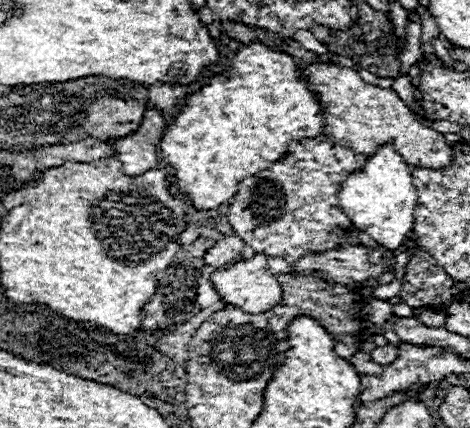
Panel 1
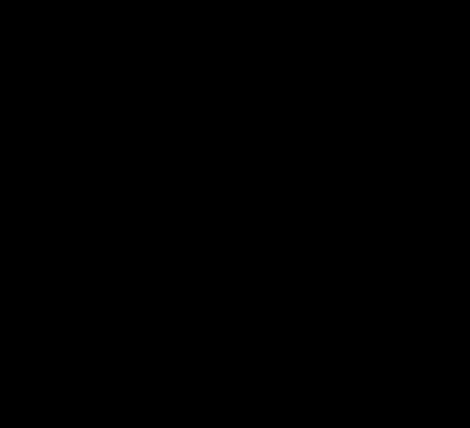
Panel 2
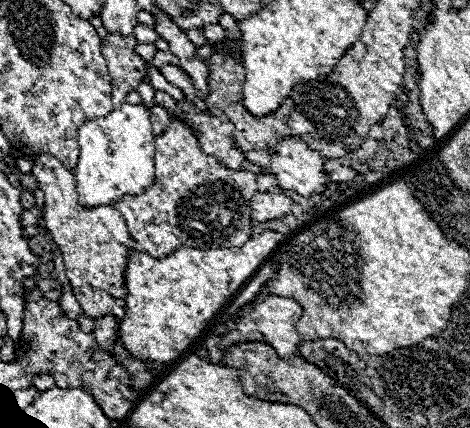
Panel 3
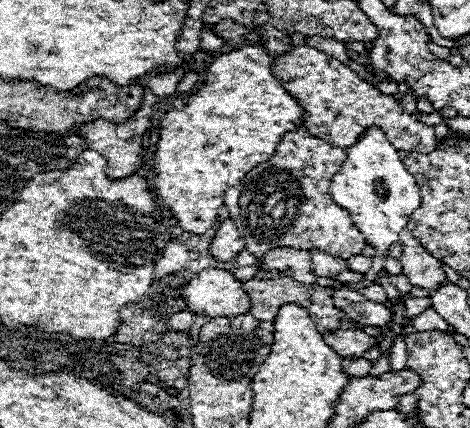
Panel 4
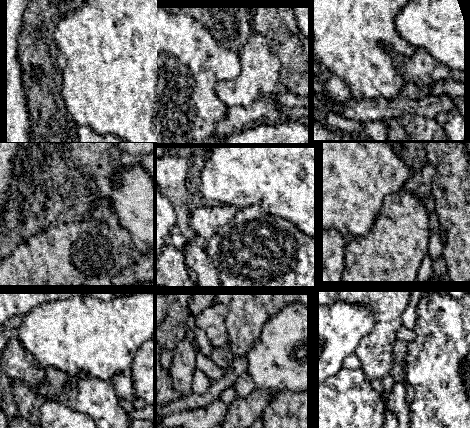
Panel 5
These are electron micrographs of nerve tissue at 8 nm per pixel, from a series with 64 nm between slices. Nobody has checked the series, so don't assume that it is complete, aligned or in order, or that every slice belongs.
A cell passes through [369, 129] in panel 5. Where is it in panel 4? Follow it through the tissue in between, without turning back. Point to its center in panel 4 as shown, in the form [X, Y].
[210, 43]

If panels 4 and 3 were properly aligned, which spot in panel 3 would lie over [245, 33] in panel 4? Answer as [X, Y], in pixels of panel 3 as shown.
[130, 364]

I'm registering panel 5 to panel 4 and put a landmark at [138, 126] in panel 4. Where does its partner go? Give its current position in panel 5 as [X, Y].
[280, 101]

